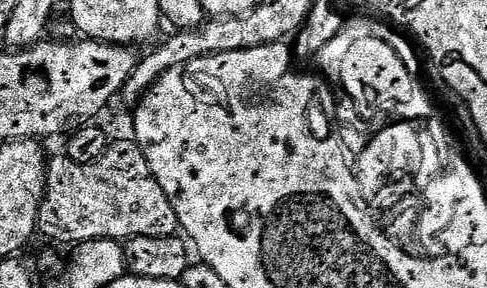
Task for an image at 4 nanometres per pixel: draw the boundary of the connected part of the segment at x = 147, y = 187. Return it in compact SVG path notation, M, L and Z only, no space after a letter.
M136 142L110 143L102 157L90 165L80 165L68 154L52 157L37 226L40 235L69 246L95 239L126 242L140 236L172 236L179 228L175 210L163 194L163 186L155 182L151 166Z

